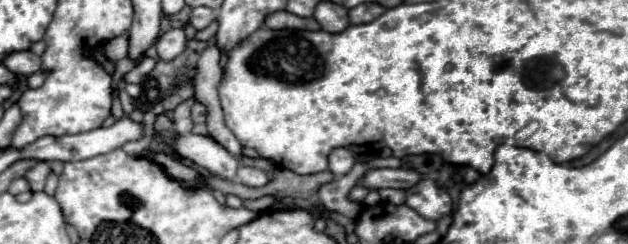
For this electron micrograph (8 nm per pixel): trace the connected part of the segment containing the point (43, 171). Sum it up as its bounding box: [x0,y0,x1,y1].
[26,163,50,191]

